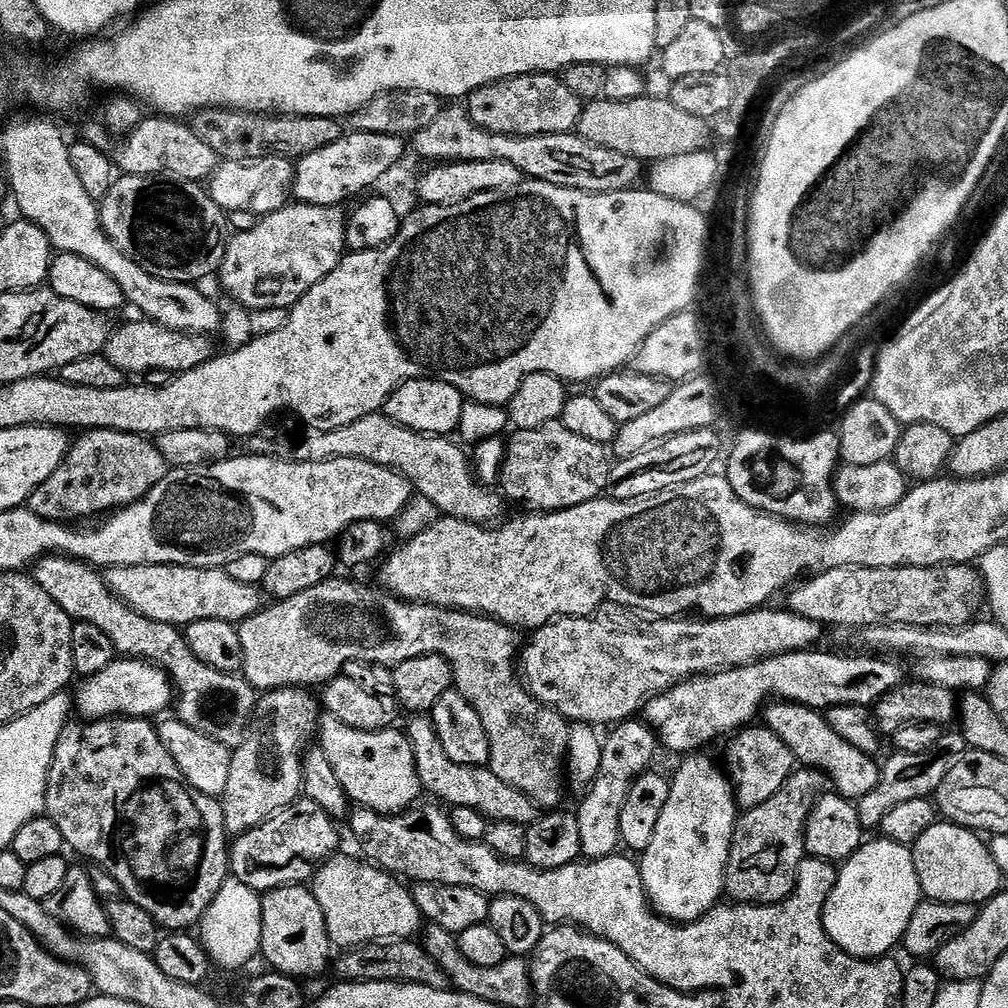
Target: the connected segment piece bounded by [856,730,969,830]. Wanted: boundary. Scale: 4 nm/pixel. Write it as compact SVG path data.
M958 730L948 731L938 738L938 742L934 742L934 746L930 746L930 750L922 754L896 752L888 761L883 761L878 786L874 786L874 790L870 790L870 794L866 794L856 804L860 821L866 830L879 829L882 818L886 818L886 814L890 814L890 810L894 810L894 806L901 802L910 802L910 798L927 800L940 789L946 774L954 770L954 762L958 762L958 758L962 758L969 751L962 733Z

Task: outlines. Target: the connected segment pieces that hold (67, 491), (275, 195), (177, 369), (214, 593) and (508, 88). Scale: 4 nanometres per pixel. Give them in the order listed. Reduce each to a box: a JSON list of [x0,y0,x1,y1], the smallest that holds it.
[[27,428,166,522],[206,156,294,218],[103,318,214,374],[103,564,262,626],[466,72,582,136]]

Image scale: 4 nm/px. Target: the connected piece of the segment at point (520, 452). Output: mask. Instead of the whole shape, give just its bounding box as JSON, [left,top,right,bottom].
[498,420,614,514]

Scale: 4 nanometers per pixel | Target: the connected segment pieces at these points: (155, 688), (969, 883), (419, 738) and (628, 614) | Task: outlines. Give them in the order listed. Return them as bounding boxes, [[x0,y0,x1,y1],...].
[[74,658,174,721],[911,824,1006,906],[406,714,538,826],[518,606,826,726]]

